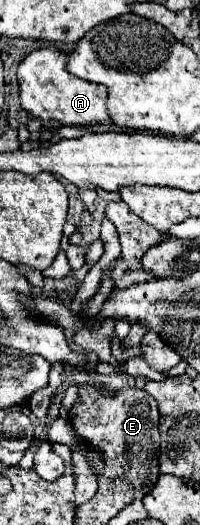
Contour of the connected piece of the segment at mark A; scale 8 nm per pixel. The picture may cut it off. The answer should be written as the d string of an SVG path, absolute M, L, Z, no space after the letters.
M37 49L29 53L17 71L19 77L19 89L21 89L21 107L31 113L33 117L41 121L59 121L61 125L73 125L73 127L91 127L97 123L105 123L107 109L107 89L105 85L87 83L75 75L71 75L67 69L67 55L57 49Z

